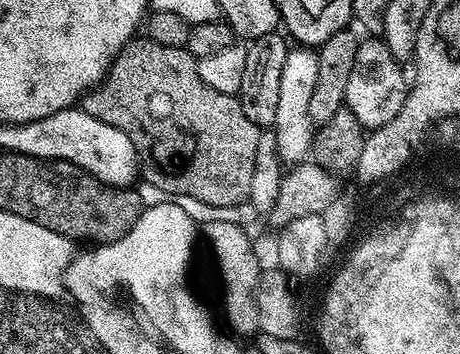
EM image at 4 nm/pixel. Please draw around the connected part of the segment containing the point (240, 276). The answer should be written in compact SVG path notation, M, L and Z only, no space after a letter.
M210 219L206 224L201 224L200 231L204 236L204 243L210 246L210 251L214 254L214 263L222 278L222 307L230 322L229 330L235 336L253 336L258 331L260 321L260 313L256 309L256 285L260 266L258 267L258 255L254 252L254 243L250 240L249 233L230 219Z

